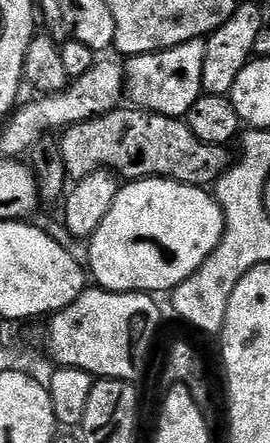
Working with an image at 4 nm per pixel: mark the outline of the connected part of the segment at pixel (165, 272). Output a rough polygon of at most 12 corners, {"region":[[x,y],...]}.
{"region":[[122,184],[89,245],[110,293],[168,294],[216,250],[212,192]]}

